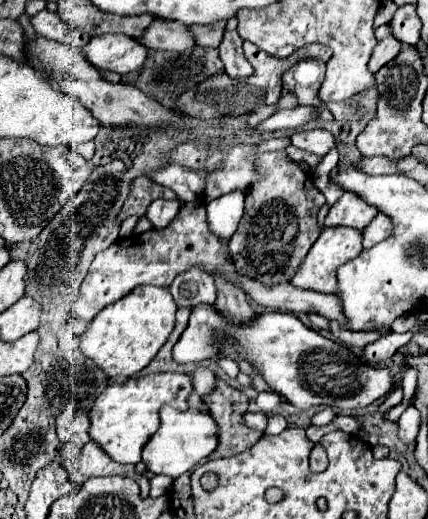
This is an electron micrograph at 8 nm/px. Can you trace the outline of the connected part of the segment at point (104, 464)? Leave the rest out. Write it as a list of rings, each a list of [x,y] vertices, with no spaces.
[[[88,442],[82,448],[82,456],[78,458],[78,462],[72,466],[70,472],[70,480],[80,486],[84,480],[94,478],[94,476],[112,476],[112,474],[122,474],[122,476],[132,476],[138,486],[140,486],[140,494],[148,496],[150,492],[150,480],[142,474],[134,472],[134,466],[122,466],[122,464],[114,464],[114,460],[110,460],[110,456],[106,456],[106,452],[102,452],[102,448],[98,448],[98,444]]]

